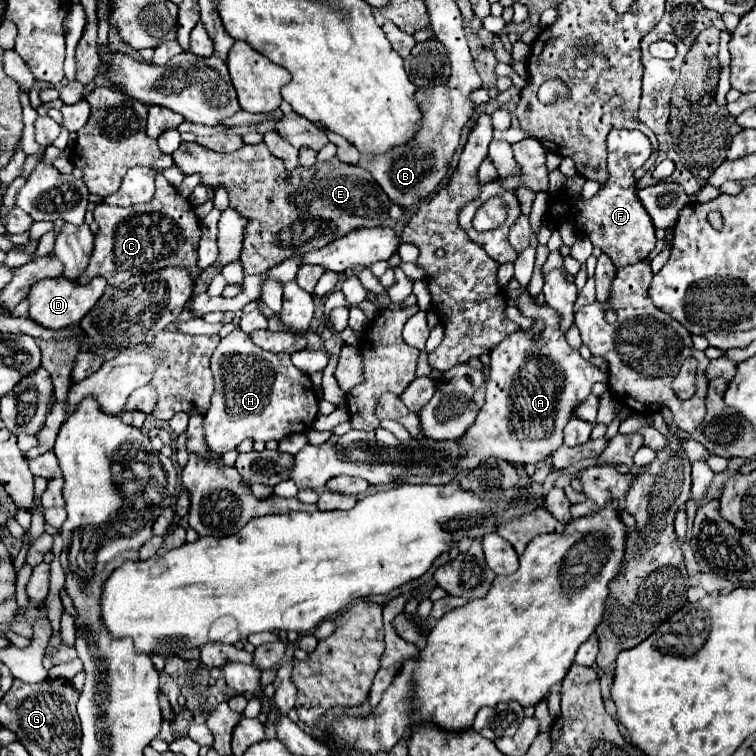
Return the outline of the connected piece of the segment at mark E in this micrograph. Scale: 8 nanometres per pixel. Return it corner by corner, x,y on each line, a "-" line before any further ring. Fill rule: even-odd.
180,143
180,147
174,151
174,165
182,171
182,175
200,175
200,183
208,185
210,189
218,189
220,185
228,191
230,207
248,221
244,227
244,249
242,249
242,265
246,275
262,275
268,269
280,265
282,261
308,253
310,249
318,249
322,245
328,245
330,241
336,241
338,237
344,237
346,233
358,229
358,227
378,227
386,225
388,221
388,207
390,199
382,191
382,187
372,179
372,175
354,165
340,163
338,159
330,163
316,163
308,169
296,167
292,175
286,179
284,163
274,157
266,145
244,145
242,149
234,153
216,153
206,147
200,147
198,143

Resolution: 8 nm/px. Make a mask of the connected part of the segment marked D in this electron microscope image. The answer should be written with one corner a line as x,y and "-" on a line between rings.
66,277
42,279
30,289
30,295
28,295
30,311
28,311
28,315
30,315
30,319
34,317
36,323
40,323
40,325
44,325
48,329
70,327
70,325
78,323
96,305
96,301
102,297
106,285
108,283
106,283
104,277
94,277
86,285
78,285
76,281
66,281

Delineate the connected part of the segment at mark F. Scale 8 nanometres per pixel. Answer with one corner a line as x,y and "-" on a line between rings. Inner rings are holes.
614,129
608,137
608,179
606,187
602,187
592,199
570,199
570,201
558,201
552,199
550,207
544,215
544,219
554,221
560,215
572,217
578,221
578,225
572,225
576,233
586,235
594,247
600,247
602,253
606,253
616,267
634,265
638,261
644,261
646,255
656,247
656,227
650,221
650,215
642,207
636,195
636,179
634,171
642,167
650,157
650,141
642,131
626,131
626,129

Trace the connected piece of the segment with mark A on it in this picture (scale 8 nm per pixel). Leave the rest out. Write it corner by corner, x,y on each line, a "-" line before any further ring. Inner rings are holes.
528,293
516,299
522,315
542,319
546,329
536,341
524,331
506,337
490,353
490,379
486,383
486,405
480,409
474,425
462,435
466,453
450,473
430,477
402,477
406,483
450,483
462,471
470,471
486,457
500,457
510,463
536,463
552,455
562,445
562,429
572,417
572,409
582,403
596,381
608,383
608,373
582,359
578,349
570,347
562,329
558,329
558,313
540,307

